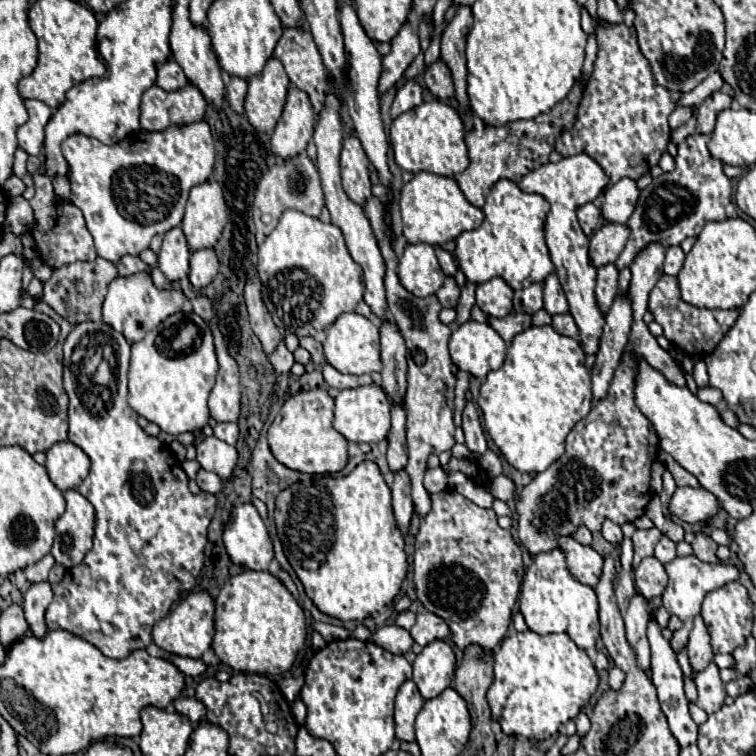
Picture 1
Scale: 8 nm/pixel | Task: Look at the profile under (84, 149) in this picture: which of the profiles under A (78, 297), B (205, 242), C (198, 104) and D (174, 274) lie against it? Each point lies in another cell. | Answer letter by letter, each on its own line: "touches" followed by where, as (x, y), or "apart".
A: touches (106, 259)
B: touches (188, 199)
C: touches (170, 126)
D: touches (170, 230)

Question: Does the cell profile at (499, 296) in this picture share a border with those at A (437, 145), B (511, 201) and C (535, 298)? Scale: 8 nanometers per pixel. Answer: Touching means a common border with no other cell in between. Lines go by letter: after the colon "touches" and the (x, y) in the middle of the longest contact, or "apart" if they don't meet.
A: apart
B: touches (500, 278)
C: touches (511, 301)

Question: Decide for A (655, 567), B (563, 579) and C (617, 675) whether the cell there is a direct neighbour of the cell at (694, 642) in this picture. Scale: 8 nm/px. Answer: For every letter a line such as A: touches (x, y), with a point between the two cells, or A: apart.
A: apart
B: apart
C: apart

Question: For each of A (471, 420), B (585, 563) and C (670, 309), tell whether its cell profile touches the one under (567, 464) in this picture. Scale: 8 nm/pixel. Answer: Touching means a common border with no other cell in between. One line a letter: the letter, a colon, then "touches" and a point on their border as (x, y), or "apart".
A: apart
B: touches (562, 540)
C: touches (651, 290)

